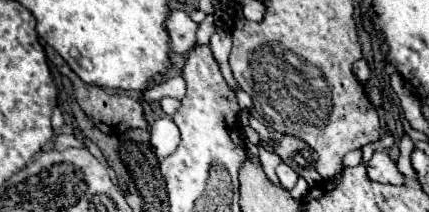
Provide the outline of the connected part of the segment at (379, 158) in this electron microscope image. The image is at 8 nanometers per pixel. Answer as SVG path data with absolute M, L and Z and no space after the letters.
M377 152L371 162L369 162L369 178L375 182L383 182L383 184L403 184L405 176L401 176L401 172L397 170L397 164L389 158L387 152Z

